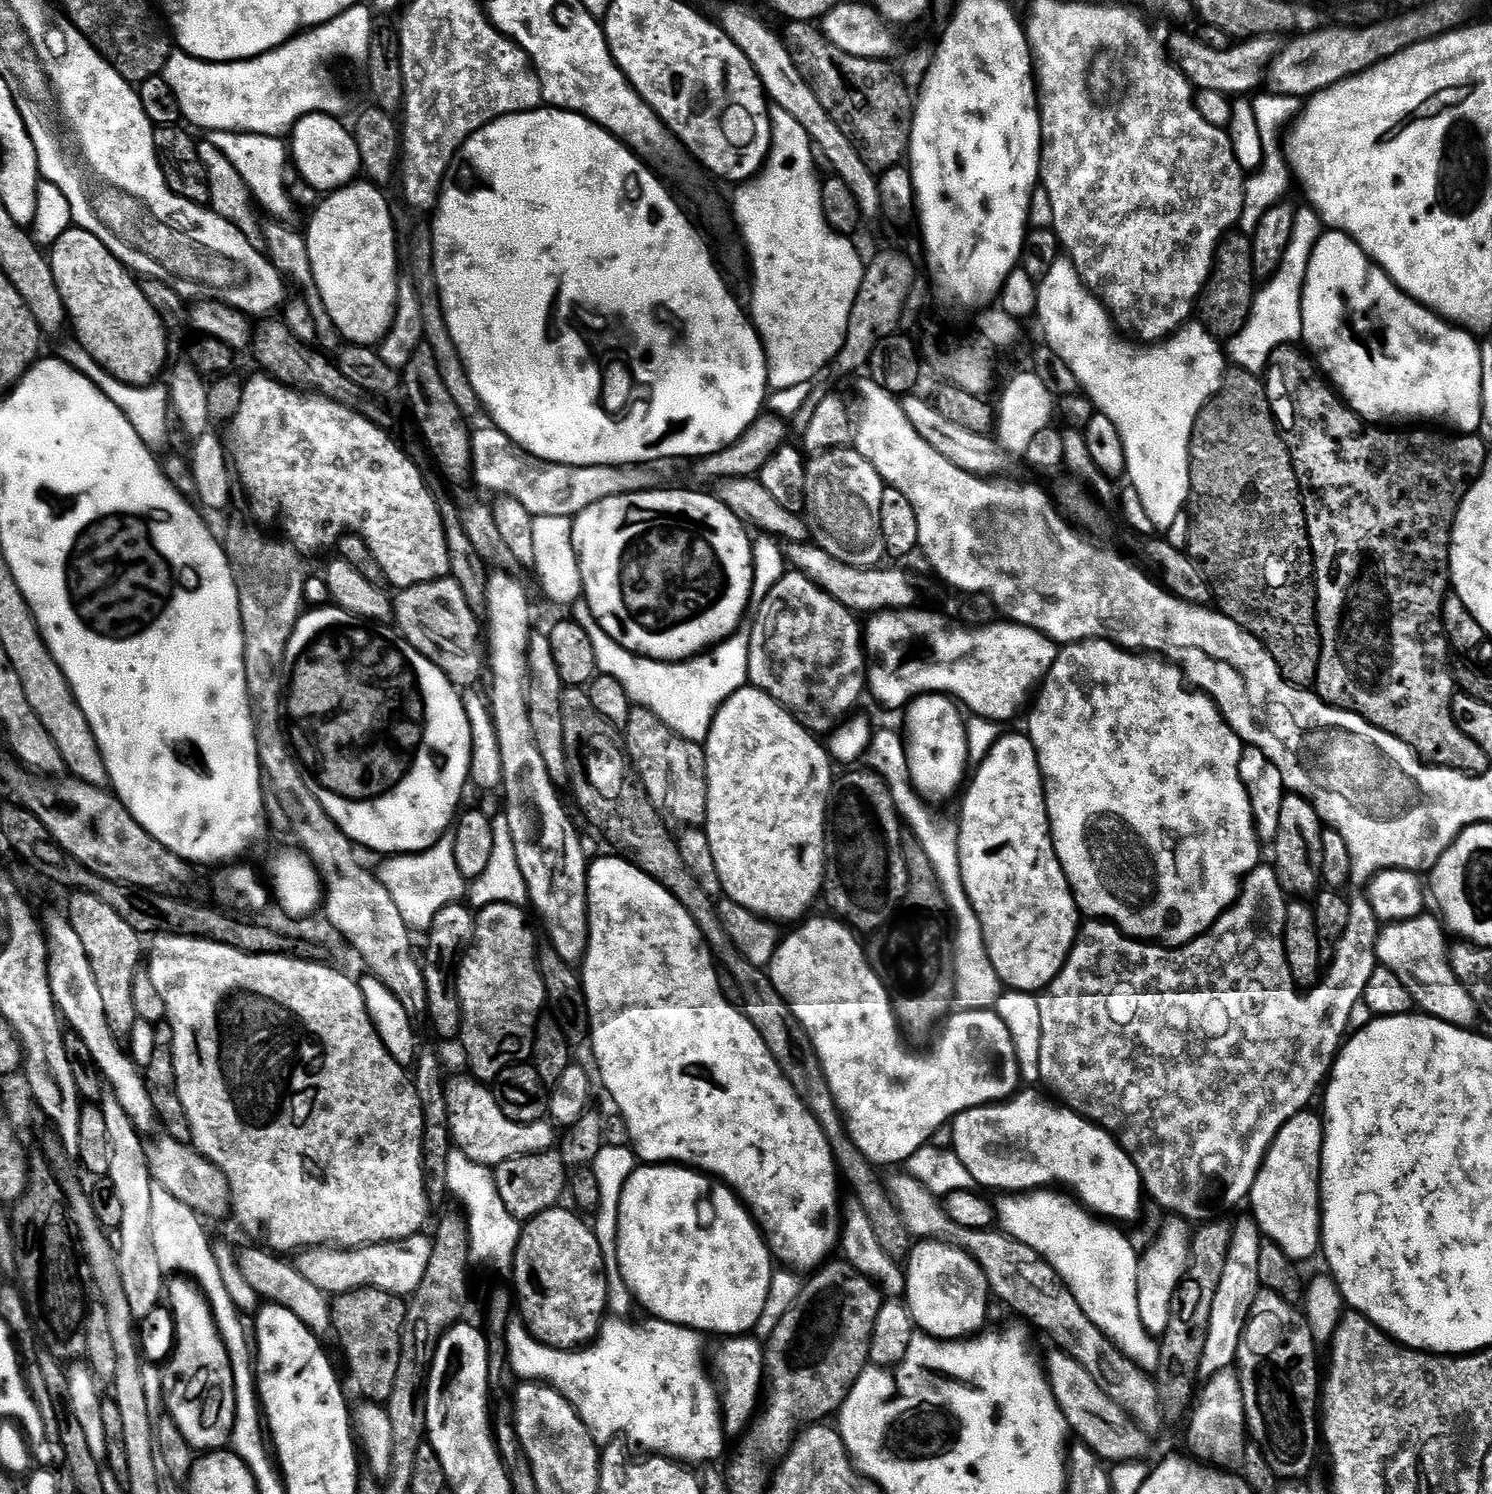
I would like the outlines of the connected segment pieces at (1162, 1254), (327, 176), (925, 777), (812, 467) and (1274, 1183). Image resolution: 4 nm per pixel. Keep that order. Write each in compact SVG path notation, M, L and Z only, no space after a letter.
M1172 1218L1168 1225L1159 1229L1159 1235L1146 1252L1143 1253L1140 1265L1140 1301L1138 1310L1142 1314L1142 1322L1151 1336L1163 1337L1170 1326L1170 1318L1174 1311L1174 1301L1185 1283L1192 1259L1193 1229L1187 1228L1185 1221Z
M310 114L304 116L293 125L290 139L290 160L300 171L300 176L312 188L317 188L320 194L333 191L334 185L343 186L353 183L352 160L360 160L359 150L353 133L340 125L341 121L335 116Z
M925 694L911 701L903 713L905 716L902 736L906 741L908 777L916 791L929 802L948 800L956 791L959 793L970 772L970 728L969 725L964 725L965 713L959 707L952 708L952 704L953 701L943 694Z
M848 446L819 451L810 458L807 459L804 469L806 476L804 496L806 500L808 498L816 512L821 533L832 537L832 541L824 542L821 548L828 554L834 552L835 560L842 561L846 558L848 565L858 568L877 567L886 554L881 534L882 494L886 485L881 476L874 470L873 464L868 459L862 458L860 452Z
M1305 1110L1294 1114L1274 1138L1264 1161L1256 1175L1252 1187L1250 1215L1267 1239L1284 1251L1293 1262L1308 1260L1322 1248L1320 1234L1320 1167L1322 1166L1322 1146L1324 1145L1324 1122L1319 1111Z

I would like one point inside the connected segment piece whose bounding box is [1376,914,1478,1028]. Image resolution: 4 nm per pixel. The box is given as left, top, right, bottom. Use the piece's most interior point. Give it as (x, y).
(1416, 949)

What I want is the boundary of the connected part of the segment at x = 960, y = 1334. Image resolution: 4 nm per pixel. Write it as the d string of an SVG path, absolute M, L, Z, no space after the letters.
M925 1240L913 1247L906 1264L906 1272L907 1283L912 1286L917 1284L920 1287L920 1292L912 1290L907 1293L906 1307L911 1312L915 1327L923 1335L933 1336L936 1340L967 1340L985 1331L987 1324L984 1323L988 1320L990 1289L986 1274L971 1253L942 1240Z

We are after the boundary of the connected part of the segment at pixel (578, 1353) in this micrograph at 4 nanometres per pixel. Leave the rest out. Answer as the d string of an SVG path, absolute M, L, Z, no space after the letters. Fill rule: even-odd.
M644 1318L641 1324L631 1324L628 1320L611 1320L605 1319L600 1325L600 1331L596 1333L595 1340L591 1341L587 1346L581 1347L579 1350L565 1350L562 1348L551 1348L548 1344L542 1344L533 1338L532 1333L524 1327L523 1323L509 1323L506 1329L507 1343L507 1367L513 1372L516 1371L524 1382L543 1382L549 1388L555 1388L557 1392L561 1392L568 1400L569 1406L575 1410L582 1418L582 1422L587 1426L588 1433L592 1436L592 1440L602 1448L609 1447L620 1436L625 1436L629 1440L629 1445L635 1446L637 1449L643 1450L648 1454L663 1456L670 1460L683 1462L689 1466L697 1466L696 1464L704 1464L707 1460L716 1460L724 1452L724 1440L726 1441L726 1433L724 1431L724 1421L720 1411L720 1397L718 1395L717 1385L714 1383L713 1377L704 1369L704 1360L700 1357L700 1344L697 1339L698 1333L692 1328L683 1329L682 1335L688 1340L675 1340L677 1329L665 1320L655 1318Z

